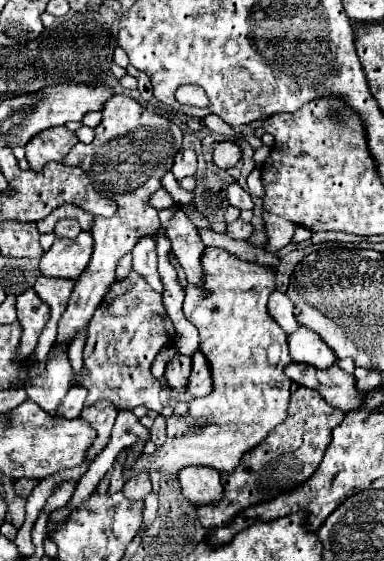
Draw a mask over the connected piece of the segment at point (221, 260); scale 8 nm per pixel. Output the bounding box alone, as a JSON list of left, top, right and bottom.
[123,248,337,480]

